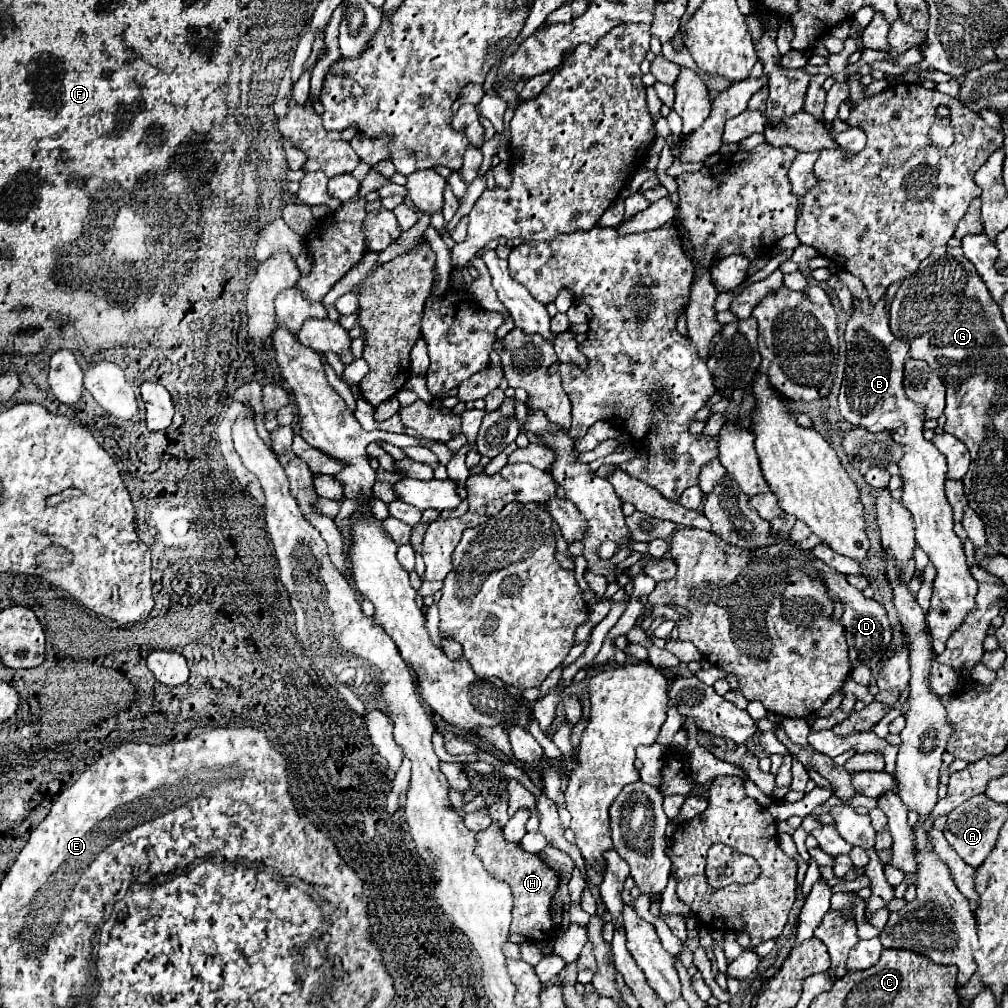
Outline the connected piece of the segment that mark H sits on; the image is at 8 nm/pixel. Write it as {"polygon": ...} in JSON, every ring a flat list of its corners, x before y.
{"polygon":[[490,826,488,830,480,832,476,836,476,856,482,860,484,868,496,878,506,882,512,888,512,896,514,896,514,910,512,910,512,924,510,924,510,932,522,934,526,938,530,938,532,942,544,942,548,940,554,922,552,922,552,898,556,894,560,876,540,860,538,854,530,854,524,852,520,848,520,844,510,844,504,840,504,834,498,826]]}

